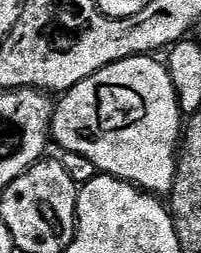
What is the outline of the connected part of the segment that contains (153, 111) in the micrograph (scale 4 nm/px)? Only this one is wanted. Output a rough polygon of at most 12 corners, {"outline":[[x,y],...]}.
{"outline":[[113,63],[58,98],[50,140],[170,194],[185,129],[166,64]]}

